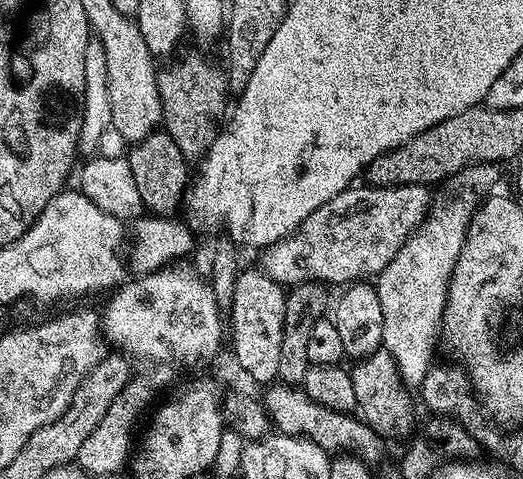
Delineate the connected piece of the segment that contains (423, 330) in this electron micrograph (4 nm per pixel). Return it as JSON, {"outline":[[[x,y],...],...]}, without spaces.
{"outline":[[[470,164],[464,168],[453,180],[459,193],[440,204],[439,201],[432,203],[426,218],[419,223],[419,229],[409,237],[405,246],[401,246],[401,250],[397,250],[397,254],[393,254],[393,262],[389,262],[377,277],[374,290],[381,302],[381,346],[391,355],[393,362],[397,362],[399,379],[408,389],[418,389],[427,369],[432,367],[433,344],[437,342],[443,307],[447,304],[447,283],[463,249],[472,215],[481,200],[475,192],[490,193],[494,189],[491,187],[499,180],[499,170],[493,164]]]}

